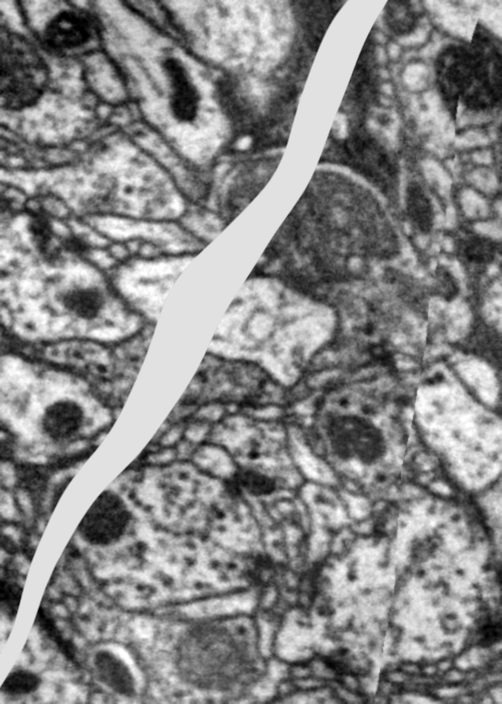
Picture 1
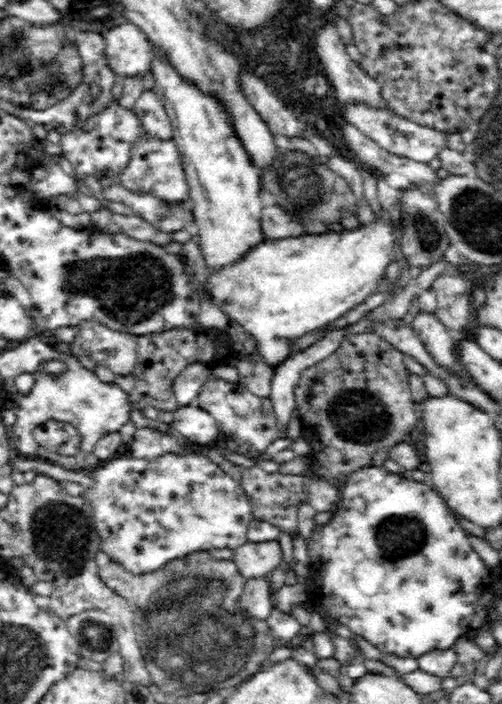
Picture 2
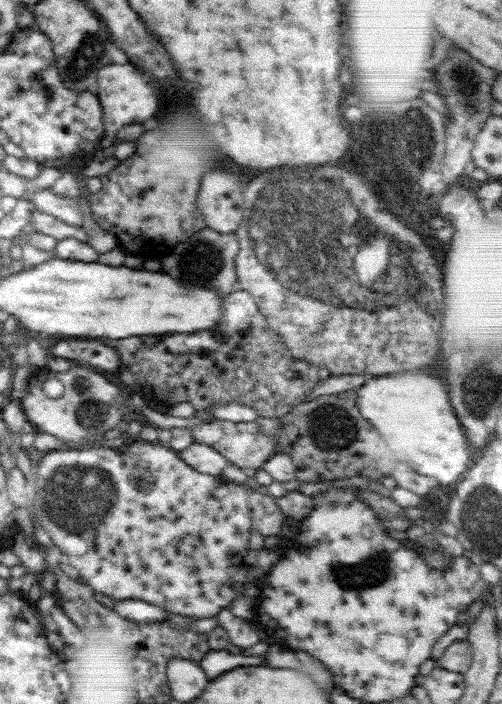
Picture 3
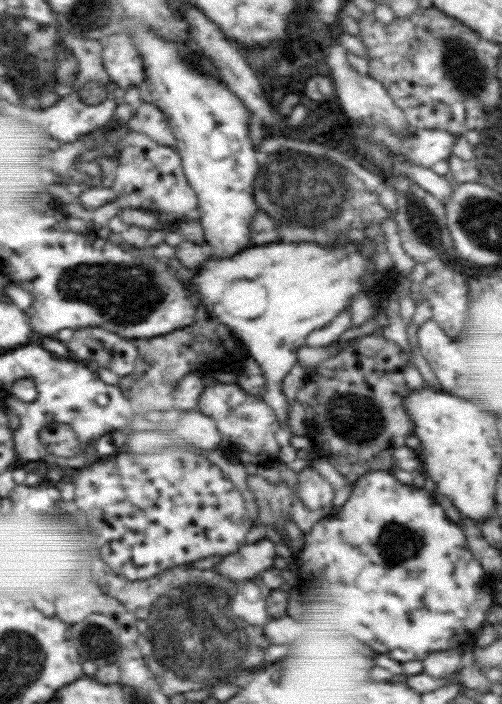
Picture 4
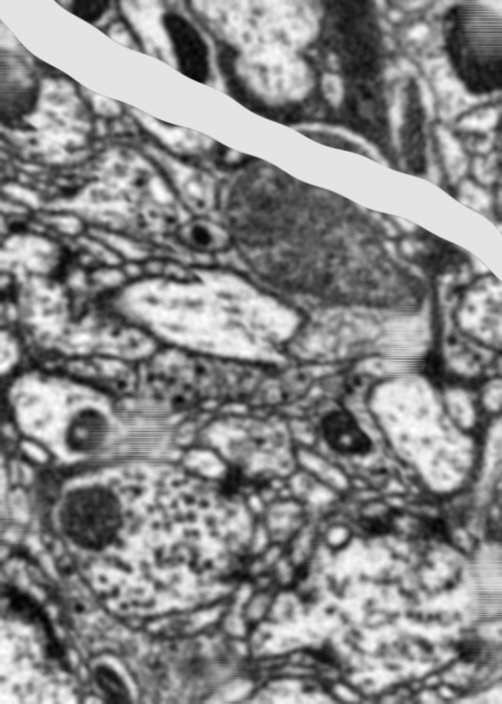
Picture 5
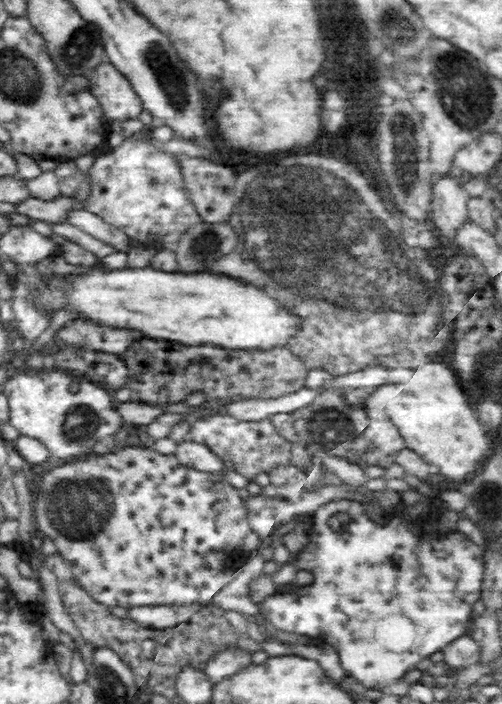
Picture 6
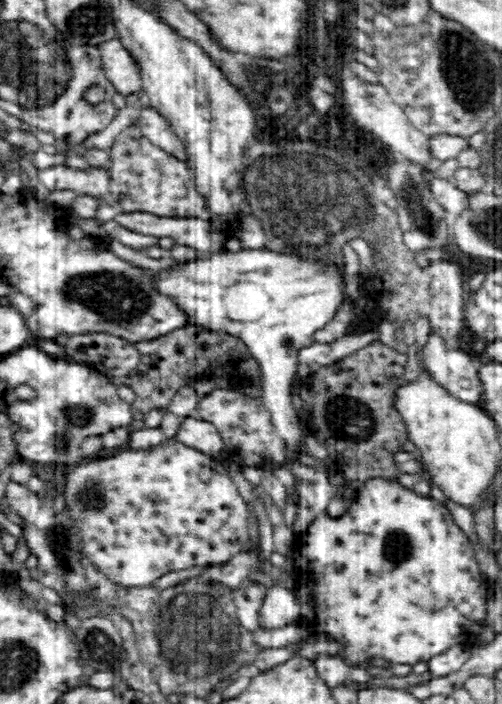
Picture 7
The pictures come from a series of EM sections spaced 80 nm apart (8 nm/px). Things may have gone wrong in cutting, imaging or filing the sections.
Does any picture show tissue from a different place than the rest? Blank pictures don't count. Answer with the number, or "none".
none

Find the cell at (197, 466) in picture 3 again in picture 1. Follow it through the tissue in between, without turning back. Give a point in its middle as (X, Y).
(212, 459)

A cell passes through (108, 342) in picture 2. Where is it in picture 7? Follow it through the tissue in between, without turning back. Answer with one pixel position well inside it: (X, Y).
(112, 356)

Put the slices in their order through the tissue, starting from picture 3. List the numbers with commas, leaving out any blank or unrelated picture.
3, 6, 5, 1, 7, 4, 2

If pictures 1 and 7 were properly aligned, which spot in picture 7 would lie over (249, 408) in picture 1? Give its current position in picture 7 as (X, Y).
(236, 388)

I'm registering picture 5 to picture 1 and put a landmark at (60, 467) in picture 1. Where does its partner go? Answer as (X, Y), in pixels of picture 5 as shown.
(79, 477)

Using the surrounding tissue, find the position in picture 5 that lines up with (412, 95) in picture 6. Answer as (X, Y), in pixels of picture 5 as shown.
(425, 57)

